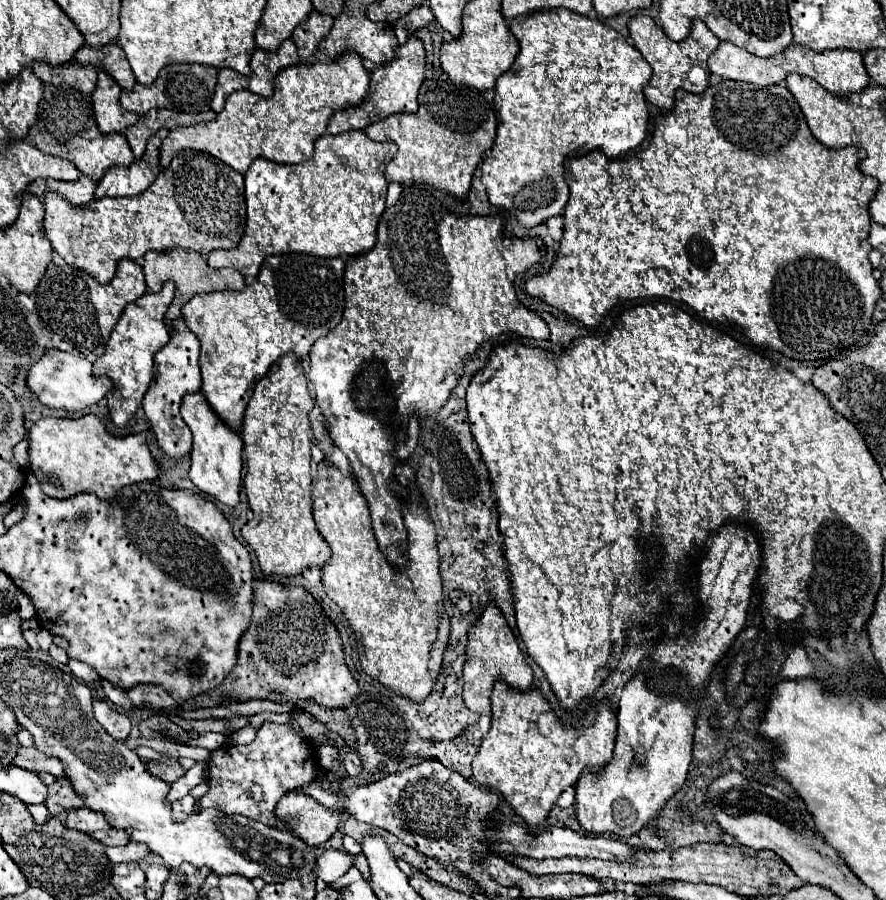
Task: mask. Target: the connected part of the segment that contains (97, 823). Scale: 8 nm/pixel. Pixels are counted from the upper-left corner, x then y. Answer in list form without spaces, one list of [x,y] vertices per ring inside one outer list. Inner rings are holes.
[[[80,807],[80,809],[68,811],[66,827],[78,829],[82,833],[94,833],[98,829],[110,829],[110,825],[106,823],[106,817],[100,815],[98,811],[88,809],[88,807]]]

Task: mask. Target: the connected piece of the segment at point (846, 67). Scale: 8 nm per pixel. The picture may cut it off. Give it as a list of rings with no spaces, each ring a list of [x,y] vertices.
[[[722,41],[720,47],[708,57],[708,67],[712,73],[720,75],[722,79],[732,79],[732,81],[746,81],[746,83],[754,83],[758,87],[770,87],[770,85],[778,85],[782,83],[790,73],[798,73],[798,75],[806,75],[814,81],[818,81],[826,91],[830,91],[832,95],[838,97],[846,97],[850,93],[858,93],[864,87],[870,85],[870,75],[866,73],[862,55],[858,51],[852,49],[834,49],[834,51],[824,51],[824,53],[816,53],[812,49],[800,47],[798,43],[790,45],[786,51],[782,51],[776,57],[756,57],[740,47],[734,47],[728,41]]]

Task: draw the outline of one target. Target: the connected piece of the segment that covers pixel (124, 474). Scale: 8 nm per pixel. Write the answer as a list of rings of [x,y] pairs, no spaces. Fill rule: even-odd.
[[[84,415],[78,419],[44,417],[36,421],[28,431],[28,455],[30,455],[30,469],[38,477],[42,491],[58,499],[66,499],[76,493],[96,493],[100,499],[112,499],[122,487],[132,483],[142,483],[142,481],[154,481],[160,475],[158,465],[148,451],[144,433],[136,433],[128,437],[112,437],[106,433],[104,425],[94,415]]]

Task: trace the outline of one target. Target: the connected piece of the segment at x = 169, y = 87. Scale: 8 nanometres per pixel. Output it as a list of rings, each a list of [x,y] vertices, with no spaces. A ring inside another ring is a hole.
[[[170,65],[158,73],[158,79],[152,85],[136,83],[132,91],[124,91],[120,95],[120,103],[126,111],[134,111],[138,115],[146,115],[150,109],[172,109],[180,113],[204,113],[210,111],[210,101],[214,95],[214,87],[218,81],[216,67],[202,65]]]

